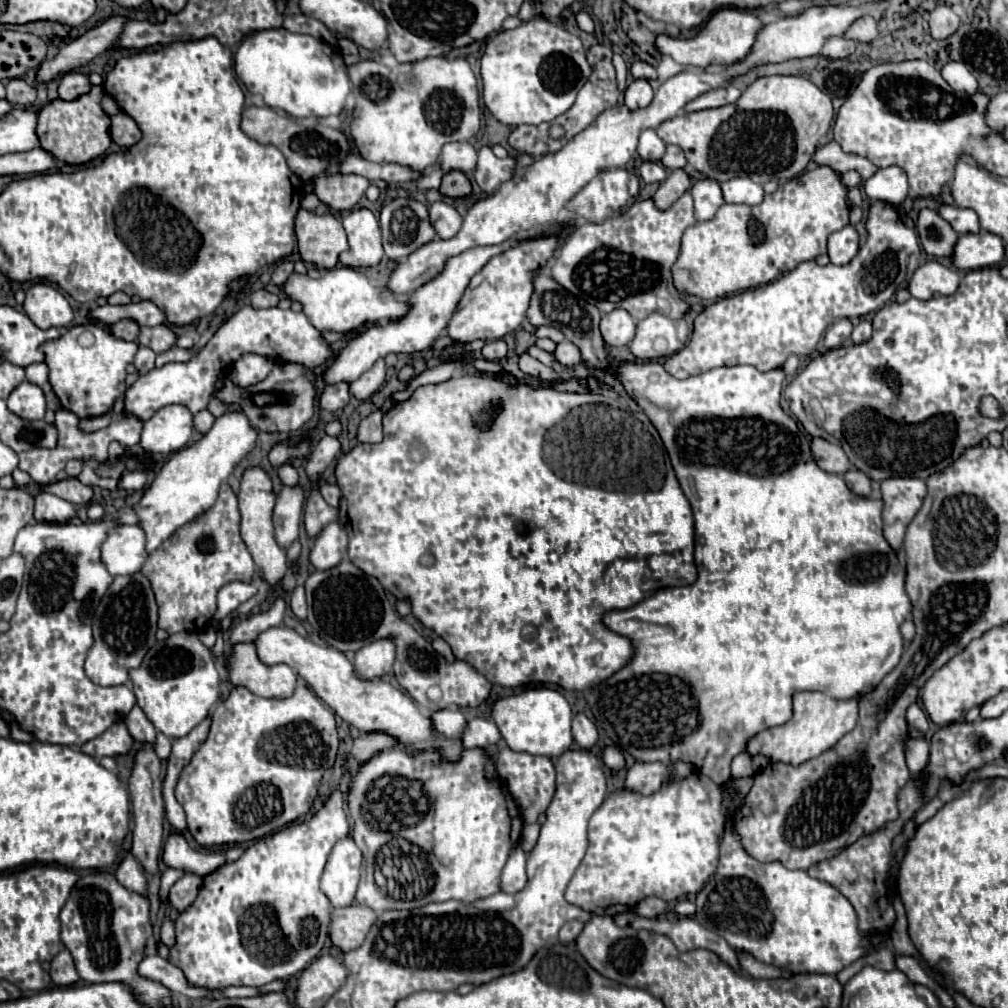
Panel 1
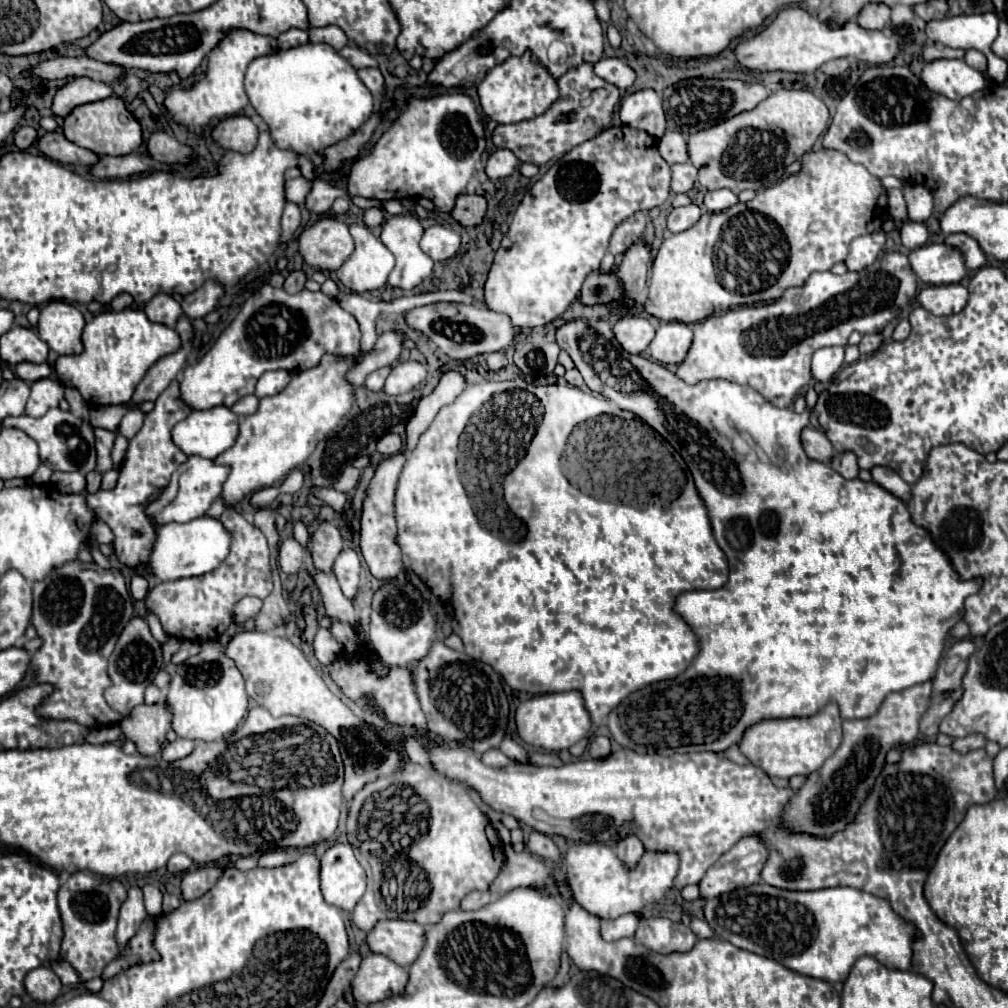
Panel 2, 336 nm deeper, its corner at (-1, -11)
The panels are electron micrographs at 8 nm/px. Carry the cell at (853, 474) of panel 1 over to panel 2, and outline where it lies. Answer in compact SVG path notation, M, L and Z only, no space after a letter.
M837 452L831 458L831 468L837 470L843 478L857 478L857 472L859 472L853 452Z

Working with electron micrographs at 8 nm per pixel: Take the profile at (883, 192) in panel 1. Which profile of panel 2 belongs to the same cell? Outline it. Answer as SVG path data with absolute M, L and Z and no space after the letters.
M907 184L903 194L905 194L905 200L907 200L909 220L925 222L933 212L933 196L931 196L931 192L921 184L915 184L915 186Z

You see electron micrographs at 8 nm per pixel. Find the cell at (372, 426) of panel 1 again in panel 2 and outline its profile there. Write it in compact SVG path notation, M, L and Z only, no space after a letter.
M385 434L379 444L377 444L377 450L383 454L383 456L393 456L393 454L399 454L403 450L403 438L399 434Z

